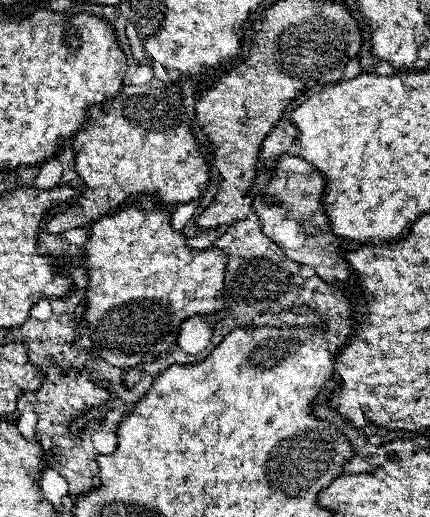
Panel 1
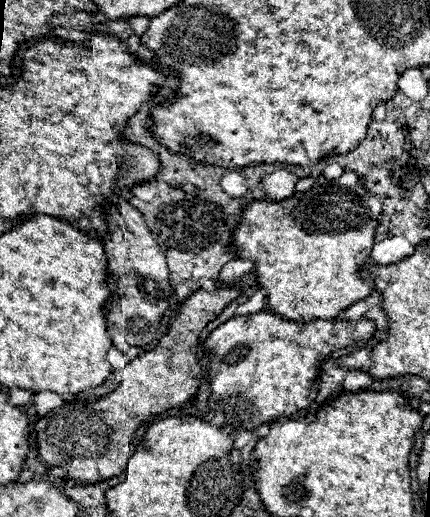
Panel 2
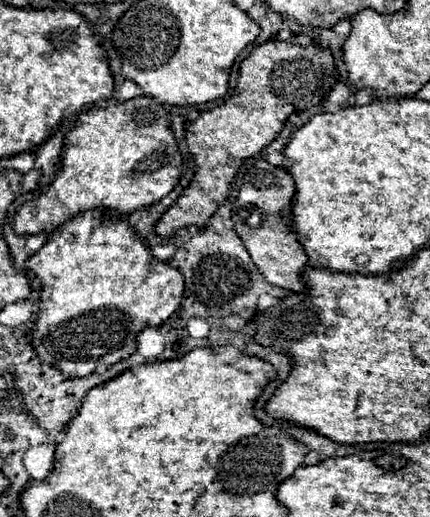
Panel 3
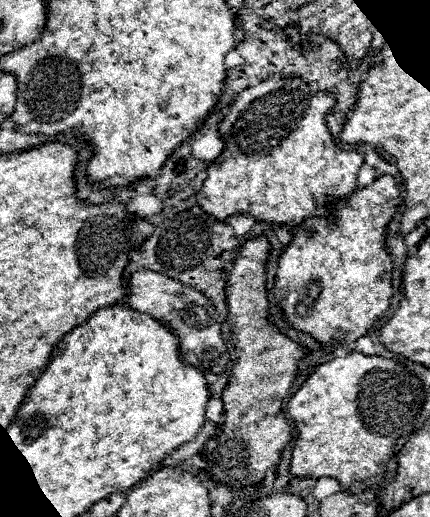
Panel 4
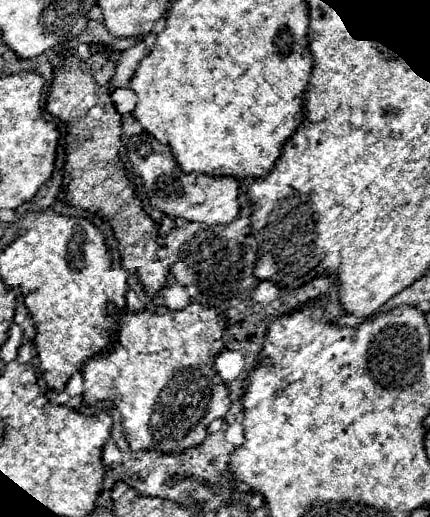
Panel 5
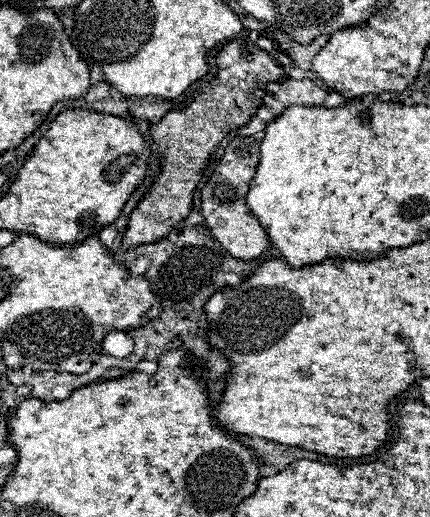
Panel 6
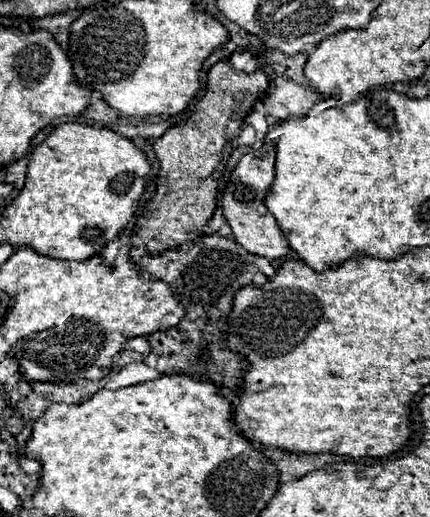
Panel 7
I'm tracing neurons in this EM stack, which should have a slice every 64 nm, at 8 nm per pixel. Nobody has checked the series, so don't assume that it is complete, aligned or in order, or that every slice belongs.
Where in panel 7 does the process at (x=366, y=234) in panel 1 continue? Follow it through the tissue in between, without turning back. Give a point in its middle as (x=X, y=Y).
(x=390, y=177)

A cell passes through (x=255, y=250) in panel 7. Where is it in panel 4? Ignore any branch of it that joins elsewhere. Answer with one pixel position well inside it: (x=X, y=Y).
(x=188, y=313)

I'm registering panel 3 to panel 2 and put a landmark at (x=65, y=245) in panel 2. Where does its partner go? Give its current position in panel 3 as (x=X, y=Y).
(x=356, y=250)

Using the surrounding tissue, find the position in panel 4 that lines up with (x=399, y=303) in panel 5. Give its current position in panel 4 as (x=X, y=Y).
(x=36, y=131)

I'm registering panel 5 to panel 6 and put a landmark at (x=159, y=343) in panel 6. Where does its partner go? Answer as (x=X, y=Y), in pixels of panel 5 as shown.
(x=252, y=340)

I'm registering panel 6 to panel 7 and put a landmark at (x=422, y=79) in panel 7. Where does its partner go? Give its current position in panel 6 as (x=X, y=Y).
(x=407, y=91)

